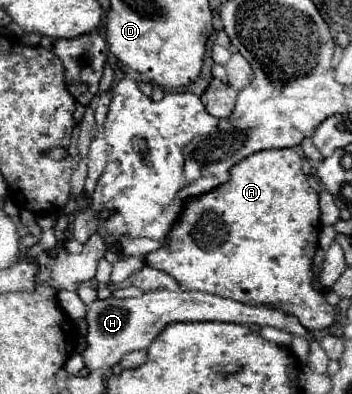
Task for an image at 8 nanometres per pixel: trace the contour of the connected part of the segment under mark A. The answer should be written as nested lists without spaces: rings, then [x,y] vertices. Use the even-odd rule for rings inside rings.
[[[289,147],[265,149],[241,159],[231,169],[227,183],[197,197],[189,197],[183,205],[183,213],[165,237],[165,245],[145,255],[145,263],[175,277],[181,289],[217,293],[241,303],[249,303],[249,295],[253,293],[255,303],[277,305],[285,313],[295,315],[303,327],[317,331],[332,326],[335,319],[335,309],[327,303],[324,294],[313,287],[315,275],[311,265],[319,247],[319,231],[319,197],[301,169],[301,157]],[[251,273],[255,273],[255,281],[251,281]]]

